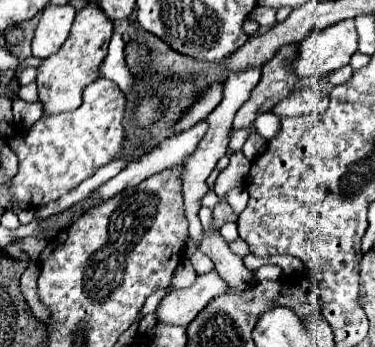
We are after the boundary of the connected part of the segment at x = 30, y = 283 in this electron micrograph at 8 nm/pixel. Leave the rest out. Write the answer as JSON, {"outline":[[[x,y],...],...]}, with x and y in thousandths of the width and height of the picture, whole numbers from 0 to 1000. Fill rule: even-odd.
{"outline":[[[83,752],[77,769],[67,775],[67,787],[56,793],[56,844],[61,844],[77,890],[88,896],[88,908],[104,925],[115,925],[115,919],[125,919],[125,896],[115,896],[115,879],[104,873],[104,856],[99,856],[99,798],[104,798],[104,758]]]}

